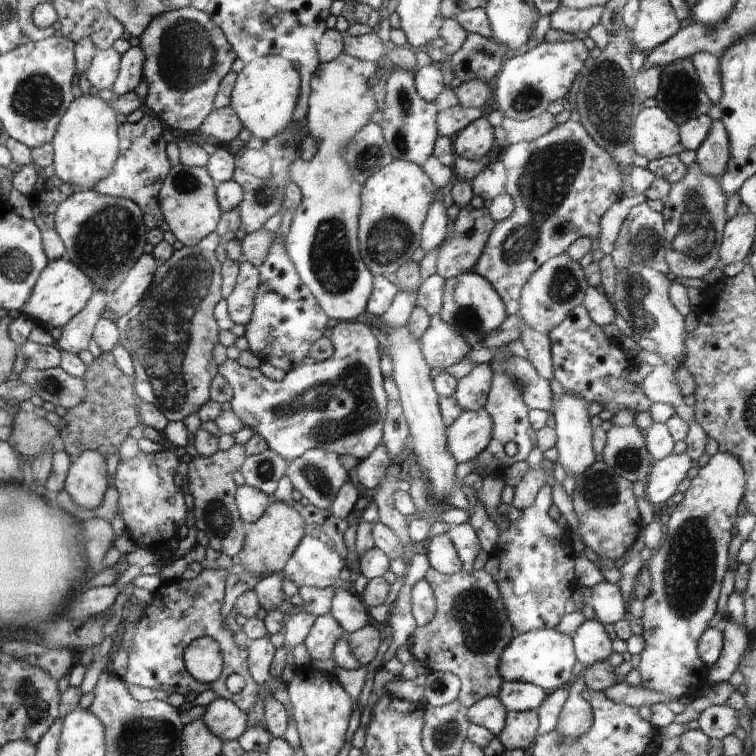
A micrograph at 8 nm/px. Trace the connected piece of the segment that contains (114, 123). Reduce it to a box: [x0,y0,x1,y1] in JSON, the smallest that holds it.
[53,91,122,190]

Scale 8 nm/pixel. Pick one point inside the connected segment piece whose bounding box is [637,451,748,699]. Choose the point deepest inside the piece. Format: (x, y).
(687, 568)

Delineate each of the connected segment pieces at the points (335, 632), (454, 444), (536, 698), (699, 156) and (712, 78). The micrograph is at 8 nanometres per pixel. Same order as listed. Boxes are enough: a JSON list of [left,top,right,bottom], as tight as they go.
[[303,613,345,661],[449,408,493,464],[499,681,548,711],[694,120,730,178],[690,52,722,105]]

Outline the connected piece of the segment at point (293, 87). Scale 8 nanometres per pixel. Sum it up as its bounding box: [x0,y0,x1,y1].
[231,55,300,140]

